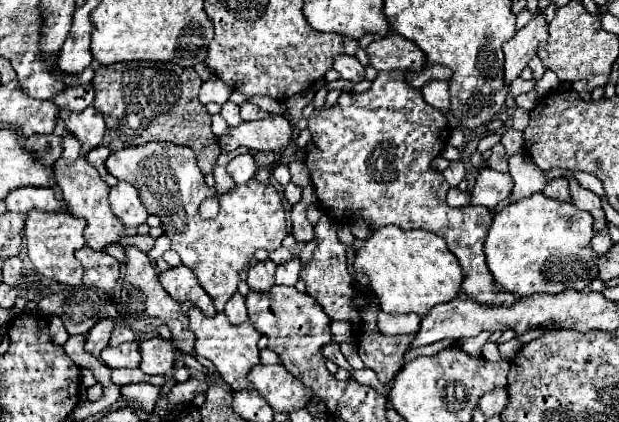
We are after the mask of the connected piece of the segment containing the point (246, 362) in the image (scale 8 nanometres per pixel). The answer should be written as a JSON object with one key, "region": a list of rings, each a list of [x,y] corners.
{"region":[[[192,307],[190,313],[188,313],[188,319],[190,319],[190,331],[196,335],[196,341],[194,341],[194,353],[198,357],[204,357],[208,361],[214,363],[214,367],[220,371],[222,379],[232,385],[234,391],[242,391],[248,387],[248,371],[260,363],[260,357],[258,357],[258,339],[260,339],[260,333],[254,329],[254,325],[250,321],[242,323],[242,325],[230,325],[226,315],[224,313],[216,313],[214,317],[206,317],[200,313],[198,307]]]}

